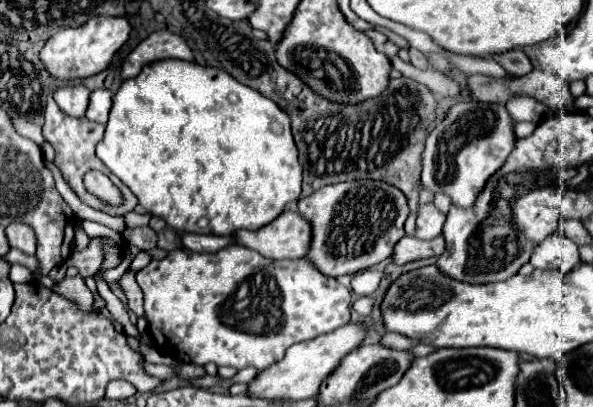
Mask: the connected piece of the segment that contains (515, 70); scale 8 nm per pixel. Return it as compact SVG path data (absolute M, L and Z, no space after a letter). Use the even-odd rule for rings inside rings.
M512 49L512 51L504 51L494 55L494 59L514 77L522 77L526 73L532 71L532 63L530 59L524 55L522 49Z

